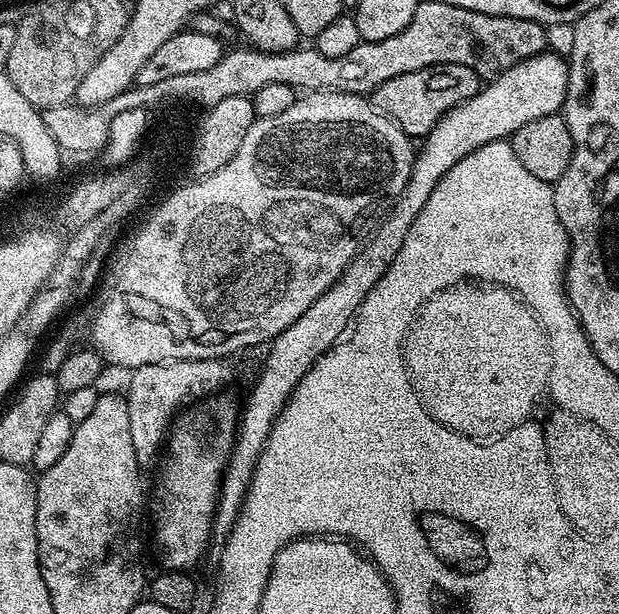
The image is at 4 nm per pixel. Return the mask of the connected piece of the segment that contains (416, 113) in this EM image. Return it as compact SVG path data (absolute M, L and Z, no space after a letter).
M438 64L437 66L429 66L425 70L413 70L413 74L397 74L397 78L389 78L389 82L377 86L377 90L370 93L369 99L371 103L374 104L383 115L390 118L405 135L412 138L422 138L431 133L433 126L437 126L437 122L446 112L453 110L461 102L473 98L473 94L477 94L480 87L481 78L476 72L469 70L469 66Z

